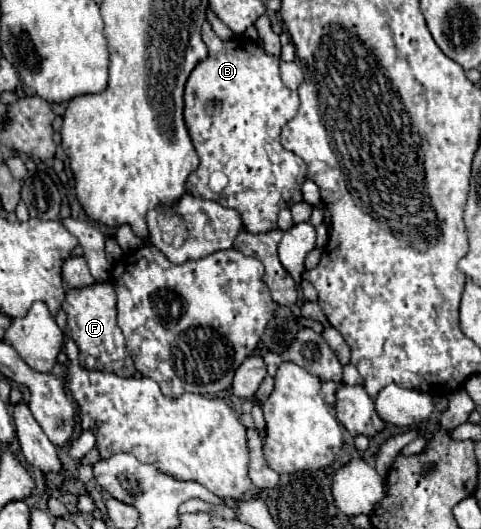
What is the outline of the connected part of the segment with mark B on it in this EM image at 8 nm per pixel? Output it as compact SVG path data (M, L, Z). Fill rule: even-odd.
M207 21L201 27L201 37L209 49L209 55L195 65L185 85L185 125L201 159L199 169L187 179L187 193L217 201L223 207L237 209L249 233L273 231L277 229L277 213L301 201L301 185L307 179L307 165L303 163L303 159L283 149L283 145L279 143L281 127L297 113L297 91L291 91L283 85L279 77L279 57L267 55L263 47L259 47L251 39L221 41ZM215 171L227 175L227 187L219 193L209 187L209 177Z

